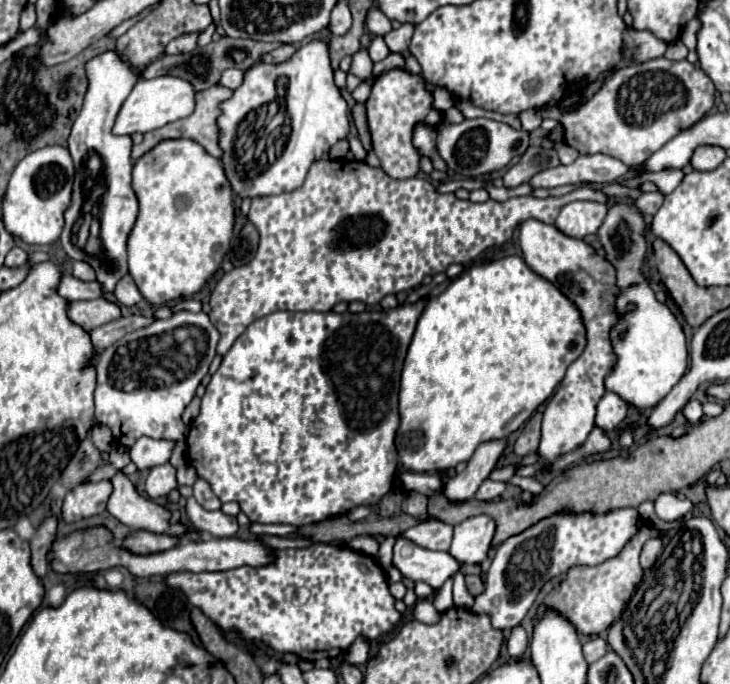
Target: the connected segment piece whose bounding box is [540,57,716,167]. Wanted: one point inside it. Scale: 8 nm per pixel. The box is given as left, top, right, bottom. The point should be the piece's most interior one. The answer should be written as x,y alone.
642,106

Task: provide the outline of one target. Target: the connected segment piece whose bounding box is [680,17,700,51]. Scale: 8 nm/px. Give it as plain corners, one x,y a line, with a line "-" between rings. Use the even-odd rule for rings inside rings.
694,17
692,21
688,21
688,25
684,27
684,31
682,31
682,43
692,51
694,47
696,47
696,33
698,33
698,29
700,29
700,21

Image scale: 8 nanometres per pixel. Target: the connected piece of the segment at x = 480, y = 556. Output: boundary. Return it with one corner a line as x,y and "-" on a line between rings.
488,515
468,517
454,527
450,555
460,563
482,563
490,551
496,523

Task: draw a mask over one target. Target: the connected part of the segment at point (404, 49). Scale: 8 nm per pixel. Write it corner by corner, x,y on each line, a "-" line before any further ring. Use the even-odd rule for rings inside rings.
410,23
402,25
400,29
390,31
390,33
384,37
388,49
390,49
392,53
400,53
404,59
408,59
408,57
410,57
408,45
410,45
410,39
412,39
412,31
414,31
414,25
410,25

